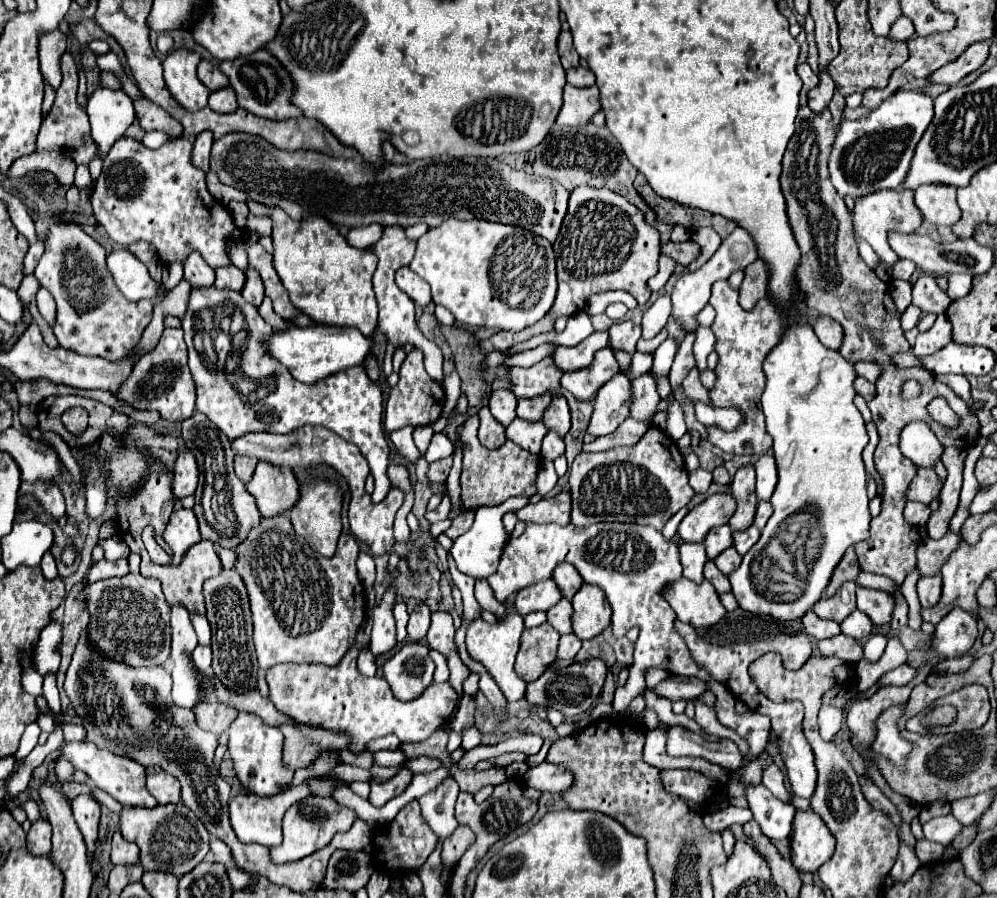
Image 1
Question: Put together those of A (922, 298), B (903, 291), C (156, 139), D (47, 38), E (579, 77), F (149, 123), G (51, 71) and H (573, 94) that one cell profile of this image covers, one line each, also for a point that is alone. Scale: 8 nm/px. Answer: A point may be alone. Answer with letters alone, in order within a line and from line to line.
A
B
C
D G
E
F
H

